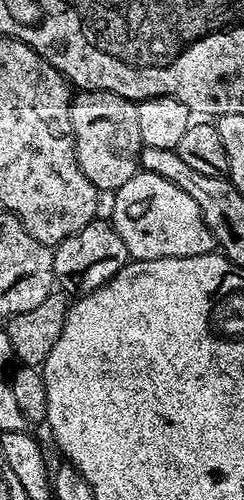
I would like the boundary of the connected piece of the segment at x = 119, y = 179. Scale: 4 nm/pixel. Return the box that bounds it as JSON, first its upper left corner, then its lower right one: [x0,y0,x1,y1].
[72,91,144,192]

